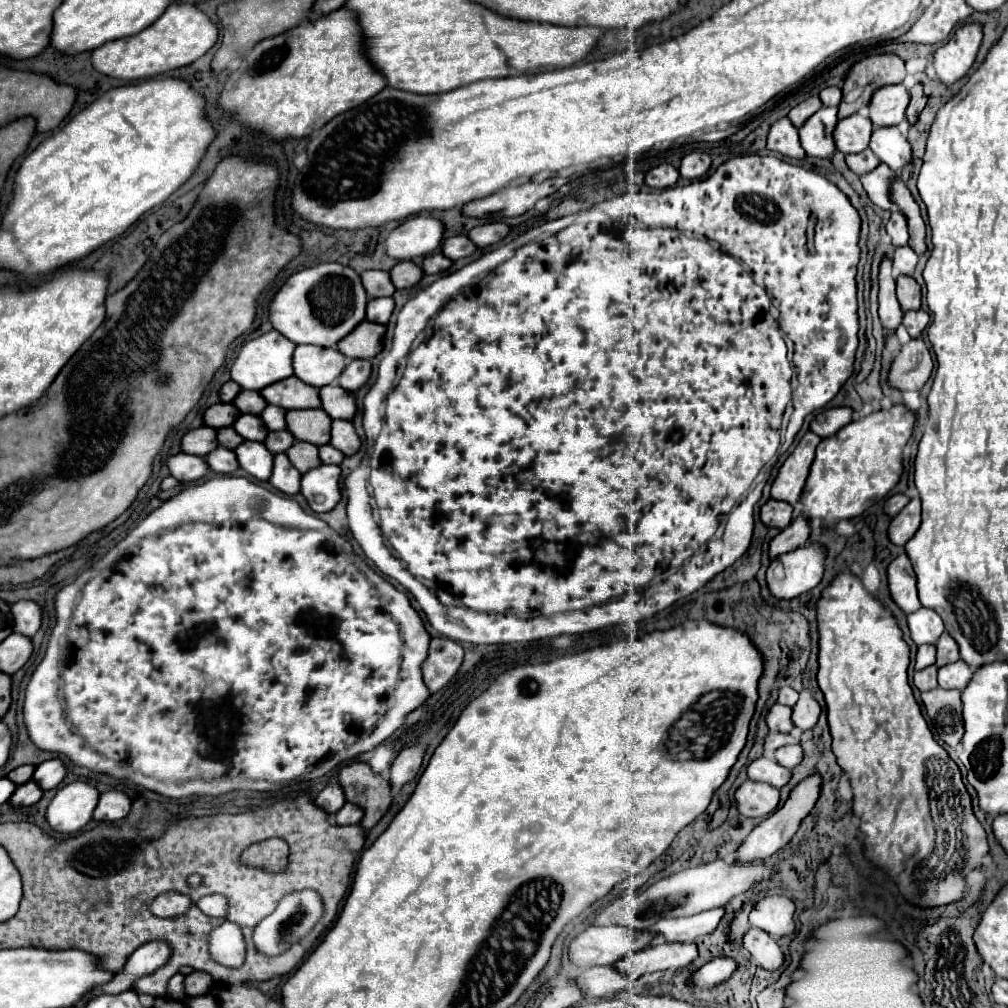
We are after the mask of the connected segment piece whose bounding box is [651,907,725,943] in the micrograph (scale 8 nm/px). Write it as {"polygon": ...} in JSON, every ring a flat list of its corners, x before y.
{"polygon":[[709,909,701,911,691,917,677,917,677,919,665,919,651,927,651,931,661,933,663,941,695,941,697,937,703,937,707,933,713,933,721,919,725,915,725,909]]}

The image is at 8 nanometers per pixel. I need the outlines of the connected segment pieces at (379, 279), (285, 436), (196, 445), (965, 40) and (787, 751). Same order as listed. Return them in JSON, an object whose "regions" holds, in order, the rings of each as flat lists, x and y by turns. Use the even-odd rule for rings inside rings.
{"regions":[[[363,271,361,279,369,299,391,297,395,293,395,285,391,283,391,277,387,271]],[[273,431,265,439,265,445,271,453,285,453,289,449,289,445,293,445,293,443,295,443,295,437,289,431],[279,449,285,449,285,451,279,451]],[[207,425,189,431,183,439,181,439,181,449,183,453,191,453,191,455,199,455,199,457,207,457,213,449,219,447,217,441,217,431,209,429]],[[967,23,955,31,955,35,935,51,935,71,943,83,961,79,975,61,979,43,983,37,981,23]],[[785,745,785,747,775,751,775,759,777,759,779,765,783,765,787,769,793,769,801,763,803,749,801,749,801,745]]]}

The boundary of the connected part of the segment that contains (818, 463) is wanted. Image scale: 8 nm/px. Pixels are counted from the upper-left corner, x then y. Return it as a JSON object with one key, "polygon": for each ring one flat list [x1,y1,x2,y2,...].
{"polygon":[[897,403,891,409,875,411,859,421,851,421,833,437,819,443,805,495,801,497,801,513,807,519,825,517,823,525,833,527,841,519,861,515,873,503,883,499,901,479,903,473,903,447,913,435,915,413]]}

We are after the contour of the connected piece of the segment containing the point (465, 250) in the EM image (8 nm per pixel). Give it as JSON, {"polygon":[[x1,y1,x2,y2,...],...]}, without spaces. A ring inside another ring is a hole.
{"polygon":[[457,235,457,237,451,237,451,239,443,241,443,255,453,259,453,261,471,255,475,249,477,249,475,243,467,235]]}

